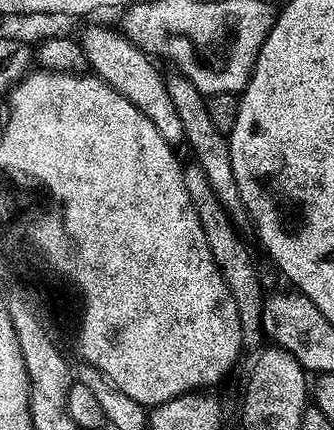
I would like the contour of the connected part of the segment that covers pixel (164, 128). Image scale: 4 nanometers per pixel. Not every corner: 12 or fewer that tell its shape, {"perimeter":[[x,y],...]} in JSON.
{"perimeter":[[108,27],[79,36],[91,74],[184,143],[166,75]]}

